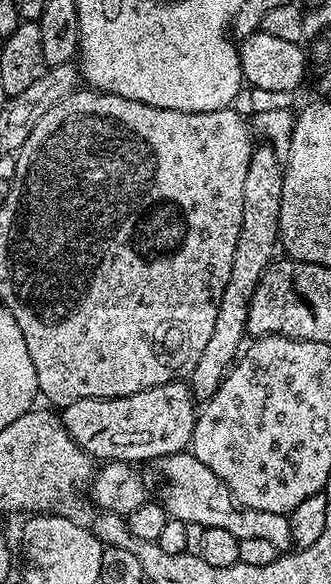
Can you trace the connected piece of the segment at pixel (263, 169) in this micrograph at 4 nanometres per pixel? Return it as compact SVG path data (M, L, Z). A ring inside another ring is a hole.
M271 146L263 147L265 148L256 147L249 158L249 171L245 173L245 198L241 198L241 234L237 234L237 250L233 250L233 270L229 270L229 282L225 286L225 294L221 294L221 306L217 306L213 334L209 337L205 350L201 350L197 366L193 366L189 374L191 395L199 402L210 400L240 355L245 344L243 336L248 335L247 319L253 290L257 290L261 274L265 274L271 261L276 259L277 249L280 247L279 219L284 171L281 164L279 168L280 157L276 150Z

